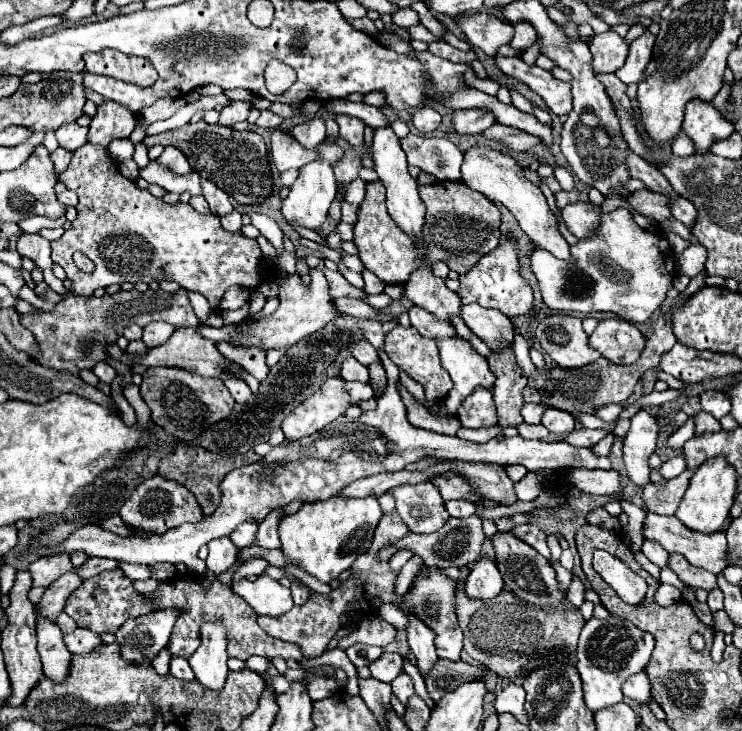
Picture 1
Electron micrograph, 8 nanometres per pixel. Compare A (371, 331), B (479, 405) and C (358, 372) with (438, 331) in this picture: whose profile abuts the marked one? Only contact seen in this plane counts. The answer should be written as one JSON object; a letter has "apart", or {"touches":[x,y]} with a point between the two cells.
{"A":"apart","B":"apart","C":"apart"}

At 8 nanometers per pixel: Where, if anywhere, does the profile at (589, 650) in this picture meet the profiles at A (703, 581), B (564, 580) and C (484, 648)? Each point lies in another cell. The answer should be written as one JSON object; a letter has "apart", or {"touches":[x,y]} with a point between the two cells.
{"A":"apart","B":"apart","C":{"touches":[579,635]}}

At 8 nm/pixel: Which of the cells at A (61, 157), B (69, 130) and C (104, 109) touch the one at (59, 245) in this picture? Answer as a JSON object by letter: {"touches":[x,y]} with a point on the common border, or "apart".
{"A":{"touches":[68,164]},"B":{"touches":[79,147]},"C":{"touches":[97,145]}}

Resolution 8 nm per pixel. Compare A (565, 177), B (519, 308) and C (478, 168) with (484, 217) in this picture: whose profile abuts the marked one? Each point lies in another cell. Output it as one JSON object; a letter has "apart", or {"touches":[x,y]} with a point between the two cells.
{"A":"apart","B":{"touches":[483,255]},"C":{"touches":[478,191]}}

